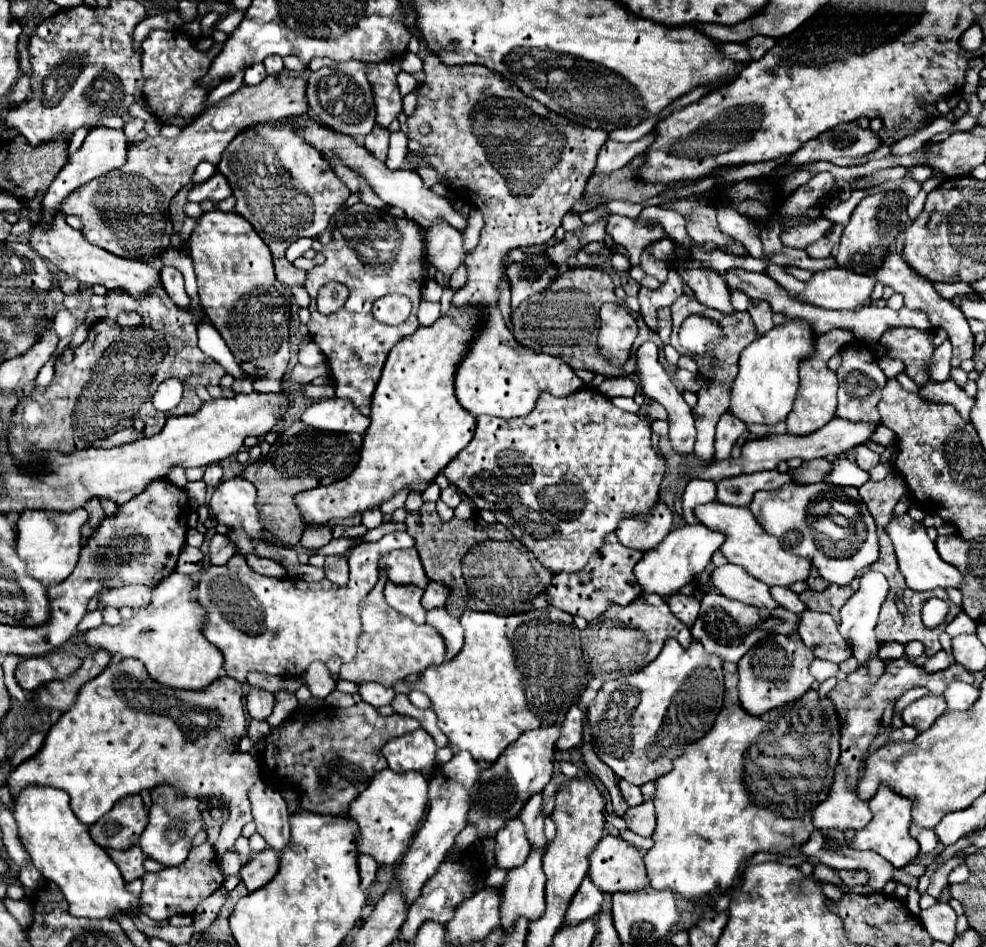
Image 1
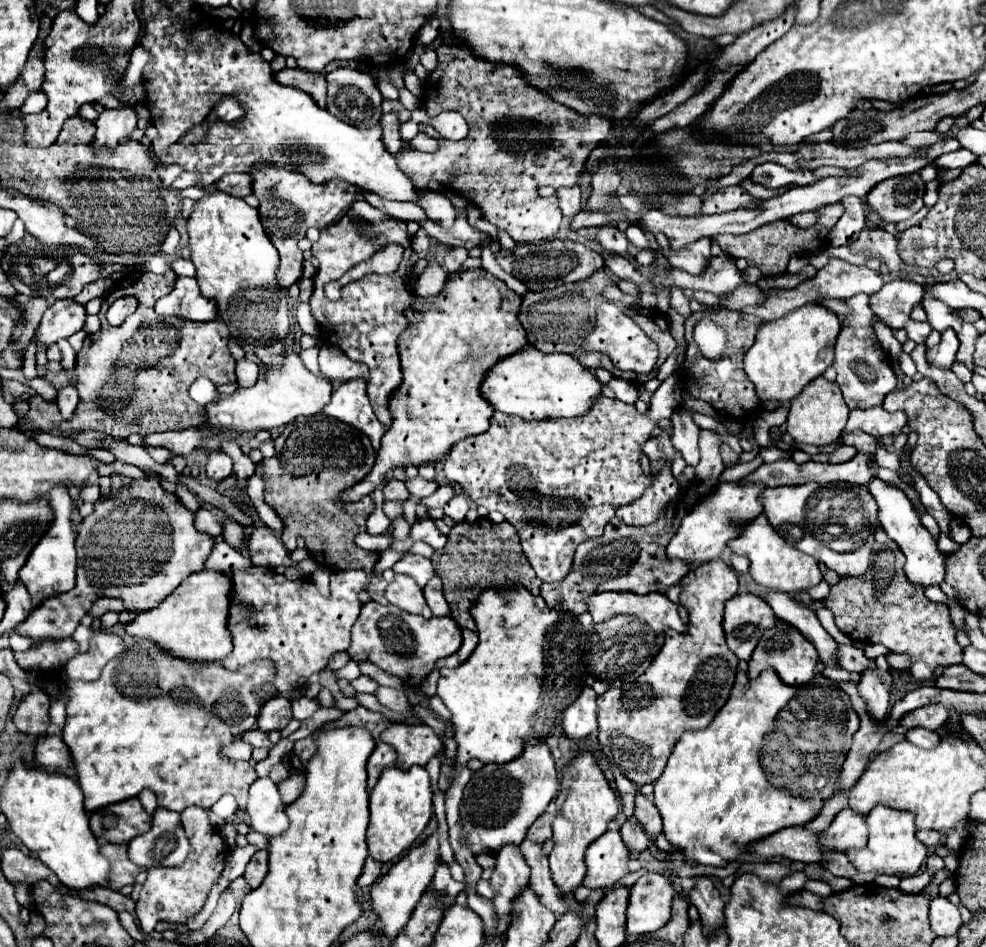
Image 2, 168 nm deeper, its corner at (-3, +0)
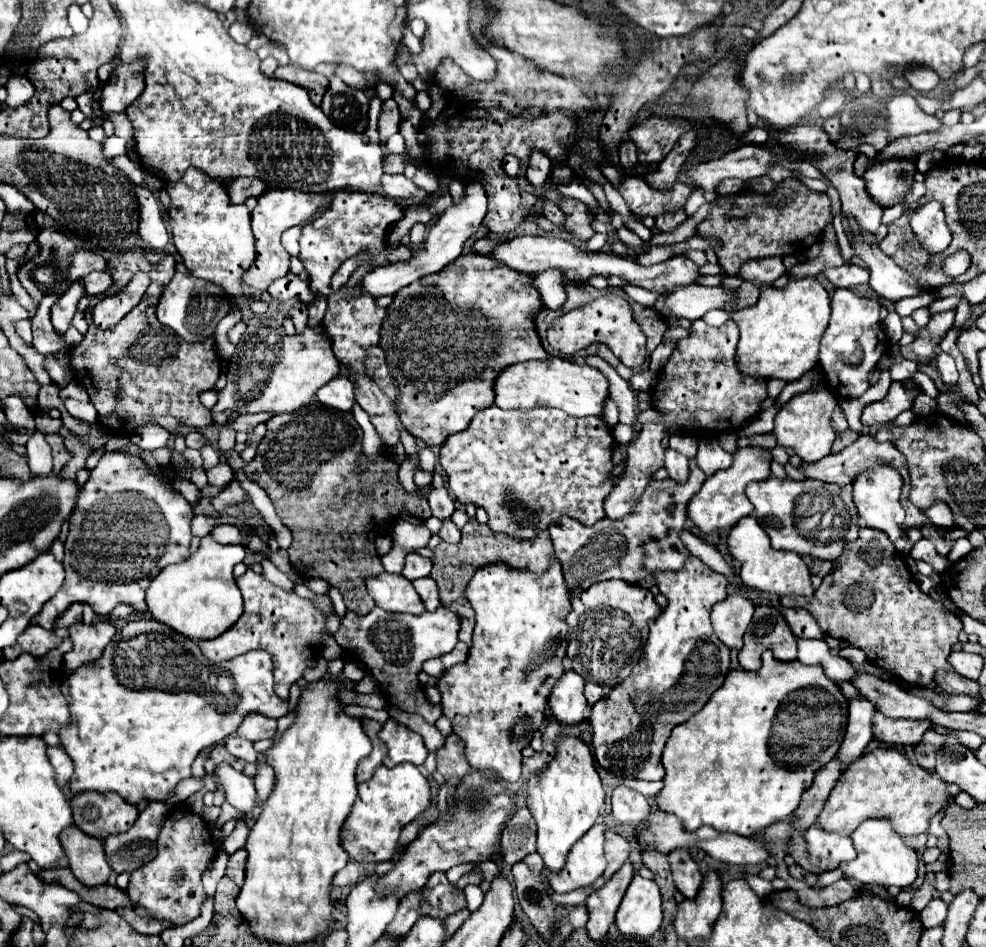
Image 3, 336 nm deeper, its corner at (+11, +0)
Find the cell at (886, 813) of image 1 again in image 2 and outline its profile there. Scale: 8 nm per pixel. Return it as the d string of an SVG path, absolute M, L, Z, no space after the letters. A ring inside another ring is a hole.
M878 804L870 814L868 814L868 830L870 838L866 848L862 850L846 850L848 860L858 868L858 872L880 872L880 874L904 874L912 876L920 870L922 862L926 860L928 848L916 838L916 826L914 826L914 814L904 812L904 810L894 810L888 806Z

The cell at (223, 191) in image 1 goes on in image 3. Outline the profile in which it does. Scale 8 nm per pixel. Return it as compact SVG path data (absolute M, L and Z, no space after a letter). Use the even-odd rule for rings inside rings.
M236 178L228 184L228 194L234 204L244 204L250 196L260 196L266 192L266 184L258 178Z

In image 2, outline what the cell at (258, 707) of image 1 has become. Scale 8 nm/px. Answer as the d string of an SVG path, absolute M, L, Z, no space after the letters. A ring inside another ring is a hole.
M274 696L262 704L258 714L258 728L262 728L264 732L282 730L290 722L290 718L292 718L290 700L284 696Z

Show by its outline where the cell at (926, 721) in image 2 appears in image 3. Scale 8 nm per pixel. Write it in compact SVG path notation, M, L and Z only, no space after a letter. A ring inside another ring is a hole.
M876 712L872 720L874 738L888 746L916 746L930 728L930 720L892 720Z

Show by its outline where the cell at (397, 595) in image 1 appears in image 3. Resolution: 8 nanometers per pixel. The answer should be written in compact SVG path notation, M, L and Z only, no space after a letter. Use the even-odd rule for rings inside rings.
M382 572L378 576L370 576L366 578L366 588L376 606L386 612L424 612L424 604L418 592L414 592L412 582L400 574Z

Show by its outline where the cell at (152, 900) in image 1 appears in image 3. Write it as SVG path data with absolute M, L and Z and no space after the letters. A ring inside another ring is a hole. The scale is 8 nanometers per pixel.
M174 808L162 824L156 850L158 854L152 862L130 874L126 892L136 904L136 912L140 916L172 920L174 926L182 926L200 914L200 906L206 898L200 876L208 868L210 858L216 854L216 844L214 840L210 840L210 826L204 822L202 816L186 808Z

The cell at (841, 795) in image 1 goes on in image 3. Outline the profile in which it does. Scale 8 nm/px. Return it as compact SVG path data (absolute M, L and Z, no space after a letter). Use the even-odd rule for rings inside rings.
M810 826L804 838L806 838L806 852L810 856L812 866L820 868L822 872L838 870L844 860L856 858L854 844L848 836L836 836L832 832L824 832L816 826Z

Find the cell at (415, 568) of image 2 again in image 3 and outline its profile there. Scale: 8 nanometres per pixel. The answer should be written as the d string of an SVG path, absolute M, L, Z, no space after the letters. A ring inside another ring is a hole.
M412 552L406 556L406 566L402 570L402 574L408 580L416 580L416 578L424 578L432 572L432 560L430 558L422 558L418 552Z

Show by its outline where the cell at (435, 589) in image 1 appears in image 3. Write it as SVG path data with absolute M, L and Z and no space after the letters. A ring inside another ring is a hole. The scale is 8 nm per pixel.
M426 576L426 578L418 578L412 582L416 592L420 594L426 610L436 610L440 606L440 596L438 596L438 586L436 586L436 580L432 580L432 576Z

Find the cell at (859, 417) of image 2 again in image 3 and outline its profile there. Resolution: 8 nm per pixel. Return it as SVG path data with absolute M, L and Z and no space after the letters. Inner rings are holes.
M892 382L888 394L874 404L868 404L862 412L862 424L872 426L872 424L886 424L892 422L900 412L910 410L916 396L920 394L920 386L906 388L904 382Z

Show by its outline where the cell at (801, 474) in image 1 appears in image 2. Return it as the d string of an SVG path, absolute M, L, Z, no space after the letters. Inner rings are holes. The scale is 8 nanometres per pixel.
M842 444L842 446L838 446L838 448L836 448L836 452L834 452L834 454L816 454L816 456L812 456L812 460L814 460L814 462L830 462L830 464L840 464L840 462L850 460L854 454L856 454L856 448Z

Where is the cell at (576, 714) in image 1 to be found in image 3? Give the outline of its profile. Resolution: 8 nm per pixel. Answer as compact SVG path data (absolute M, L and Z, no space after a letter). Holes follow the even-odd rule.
M566 670L560 680L556 682L556 688L550 694L550 708L554 718L560 724L580 724L584 720L584 708L588 706L584 698L584 678L576 674L574 670Z

